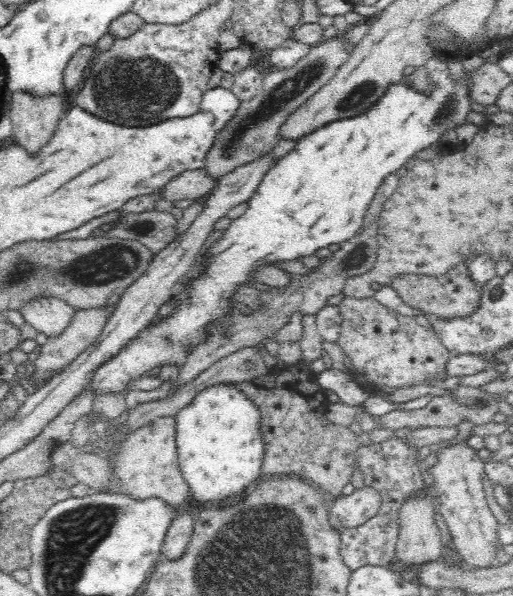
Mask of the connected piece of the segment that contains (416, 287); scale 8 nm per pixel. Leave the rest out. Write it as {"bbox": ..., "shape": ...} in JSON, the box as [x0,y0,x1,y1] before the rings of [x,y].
{"bbox":[393,262,482,318],"shape":[[[461,262],[456,268],[442,276],[397,276],[393,283],[401,299],[407,305],[422,309],[425,313],[435,313],[441,318],[464,318],[475,313],[480,306],[482,290],[467,276],[468,262]]]}

